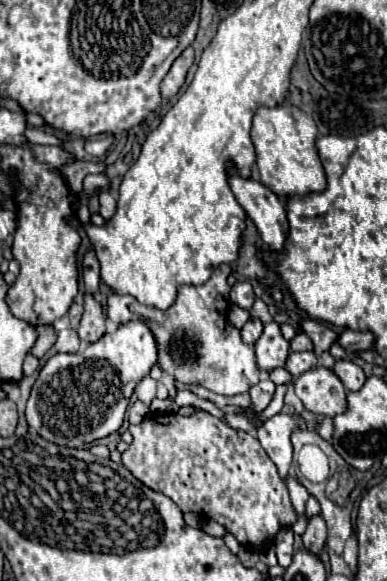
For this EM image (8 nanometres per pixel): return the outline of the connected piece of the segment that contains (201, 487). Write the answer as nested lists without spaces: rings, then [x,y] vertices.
[[[194,412],[190,416],[180,414],[152,414],[138,426],[130,426],[134,436],[128,450],[122,454],[122,464],[148,488],[172,498],[172,502],[186,514],[194,512],[202,518],[212,518],[222,524],[234,538],[250,550],[266,550],[270,538],[286,526],[292,526],[298,516],[292,508],[288,488],[276,472],[274,462],[260,446],[258,438],[248,432],[226,426],[220,418],[208,412]]]

